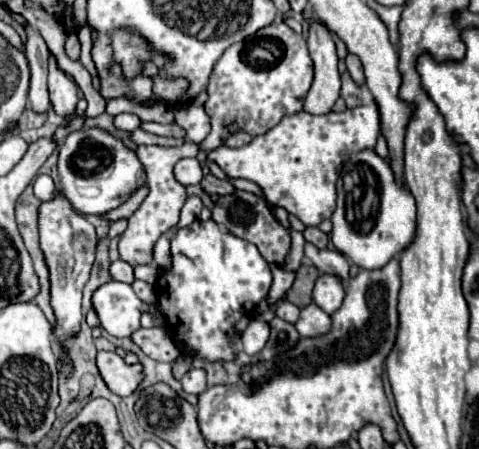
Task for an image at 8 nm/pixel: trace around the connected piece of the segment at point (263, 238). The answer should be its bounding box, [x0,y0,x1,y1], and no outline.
[212,189,292,265]

